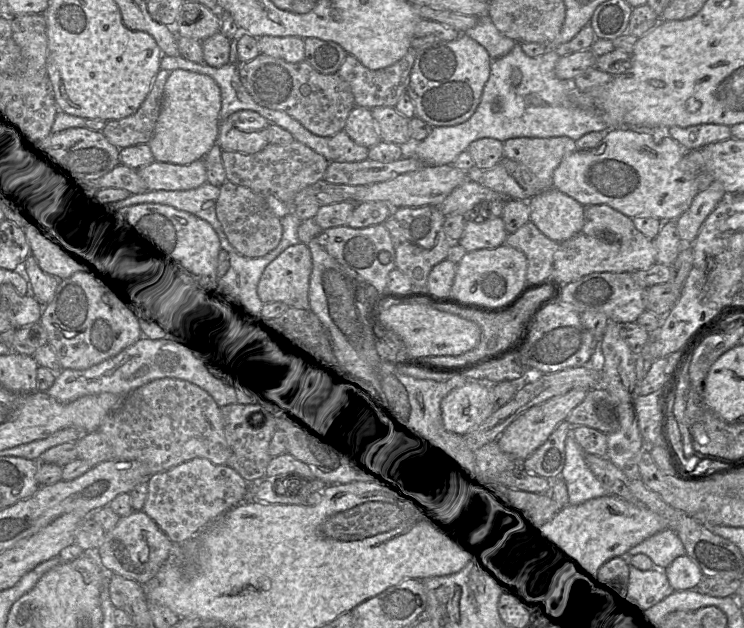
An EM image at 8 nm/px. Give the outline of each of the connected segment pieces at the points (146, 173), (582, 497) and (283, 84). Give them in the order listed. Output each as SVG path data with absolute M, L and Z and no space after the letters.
M203 159L188 165L154 161L137 172L147 185L148 191L186 191L196 189L207 182Z
M571 430L565 441L565 464L560 478L567 485L569 505L580 505L590 499L612 495L587 466L585 452Z
M260 53L251 61L240 63L239 75L258 105L283 111L313 134L327 137L333 161L358 162L368 158L369 148L355 143L344 131L349 113L356 105L349 83L337 73L322 74L305 60L291 63Z

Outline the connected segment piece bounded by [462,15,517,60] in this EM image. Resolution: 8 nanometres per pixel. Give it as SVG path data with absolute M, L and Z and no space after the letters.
M488 15L478 17L478 23L462 34L468 35L485 47L493 60L507 55L514 48L517 41L503 35Z

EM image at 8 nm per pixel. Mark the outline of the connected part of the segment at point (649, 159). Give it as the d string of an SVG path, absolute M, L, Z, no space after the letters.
M610 128L604 133L604 138L597 147L591 150L576 150L561 161L554 171L552 188L572 197L583 206L608 205L632 219L648 216L663 222L676 221L687 211L699 192L696 176L680 168L685 152L666 132Z

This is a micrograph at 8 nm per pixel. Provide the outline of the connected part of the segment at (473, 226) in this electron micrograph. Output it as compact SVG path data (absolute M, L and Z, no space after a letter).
M501 217L466 221L464 232L458 243L467 251L494 249L503 244L508 236Z

